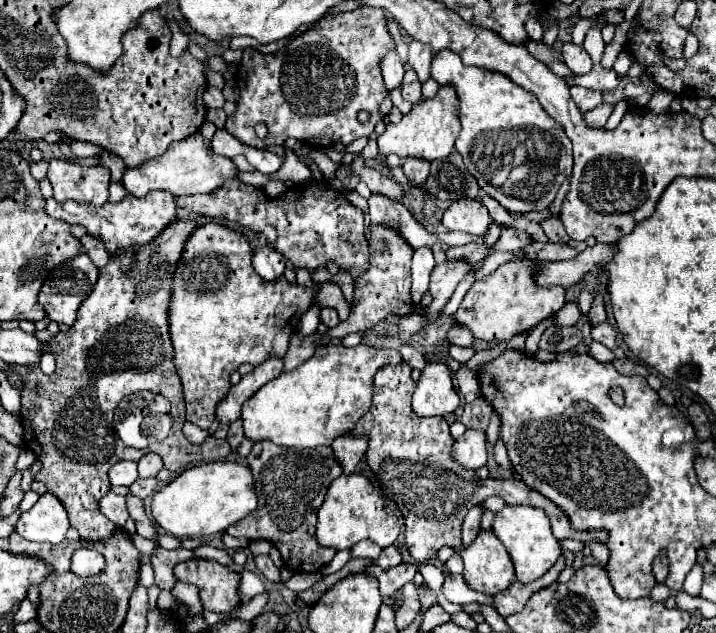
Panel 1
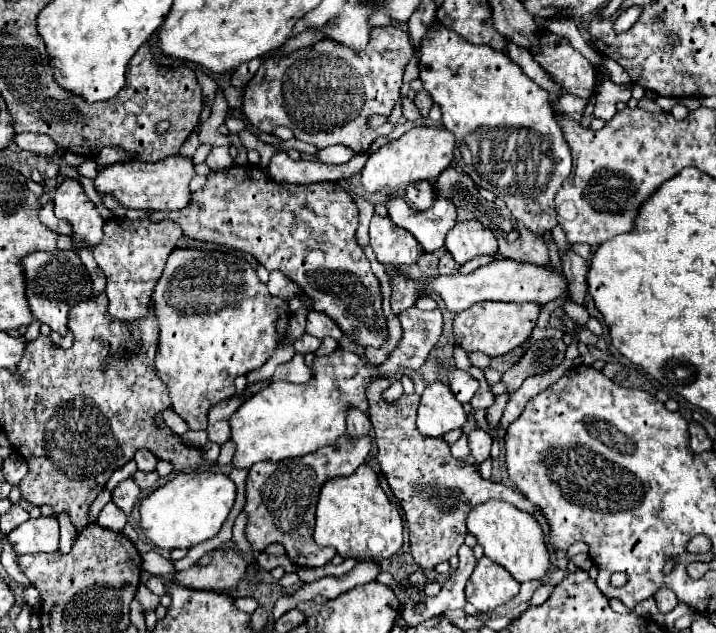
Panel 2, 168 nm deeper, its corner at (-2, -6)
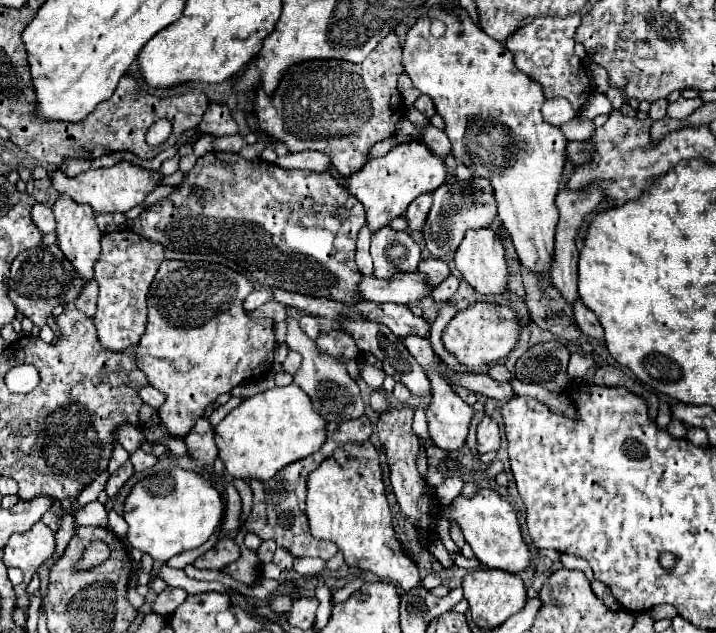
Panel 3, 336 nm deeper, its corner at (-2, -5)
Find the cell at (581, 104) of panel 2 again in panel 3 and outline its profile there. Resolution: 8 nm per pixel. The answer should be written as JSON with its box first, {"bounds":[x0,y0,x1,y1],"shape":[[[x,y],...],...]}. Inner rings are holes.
{"bounds":[542,98,576,126],"shape":[[[554,98],[554,100],[546,100],[542,104],[542,118],[546,122],[550,122],[552,126],[560,126],[568,120],[572,120],[576,114],[574,110],[570,110],[570,104],[562,98]]]}

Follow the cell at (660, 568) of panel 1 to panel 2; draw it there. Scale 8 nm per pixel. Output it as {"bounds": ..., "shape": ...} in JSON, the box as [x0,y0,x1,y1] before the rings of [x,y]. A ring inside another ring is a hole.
{"bounds":[654,587,678,613],"shape":[[[662,587],[656,595],[654,595],[654,599],[656,599],[656,603],[658,603],[658,609],[662,611],[662,613],[668,613],[668,611],[672,611],[674,607],[676,607],[676,603],[678,603],[678,599],[676,599],[676,595],[670,591],[670,589],[666,589],[666,587]]]}

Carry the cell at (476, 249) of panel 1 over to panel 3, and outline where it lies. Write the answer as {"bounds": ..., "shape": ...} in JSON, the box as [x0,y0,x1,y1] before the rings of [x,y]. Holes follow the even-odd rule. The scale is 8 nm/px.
{"bounds":[416,258,450,288],"shape":[[[426,258],[418,264],[416,272],[424,274],[428,280],[426,284],[432,288],[432,286],[438,286],[442,280],[446,280],[450,276],[450,268],[444,260],[438,260],[438,258]]]}

